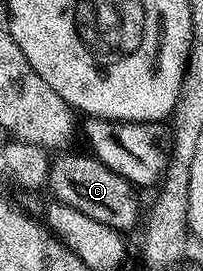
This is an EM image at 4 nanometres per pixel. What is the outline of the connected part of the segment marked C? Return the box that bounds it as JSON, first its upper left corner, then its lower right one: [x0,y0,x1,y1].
[48,152,139,232]

